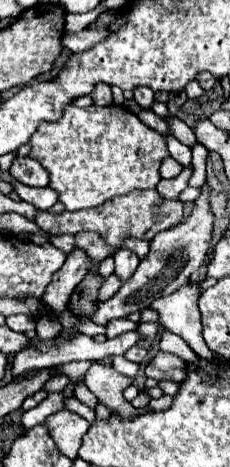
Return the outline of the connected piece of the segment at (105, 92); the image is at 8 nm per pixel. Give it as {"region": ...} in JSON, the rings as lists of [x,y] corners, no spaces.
{"region":[[[99,84],[99,88],[95,88],[91,98],[95,100],[95,106],[109,106],[111,104],[111,88],[105,84]]]}

